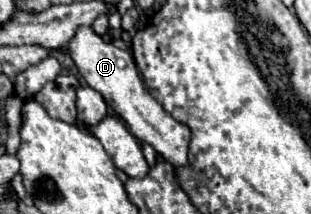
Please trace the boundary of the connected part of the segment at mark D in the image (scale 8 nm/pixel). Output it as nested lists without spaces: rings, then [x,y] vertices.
[[[80,25],[80,29],[76,29],[72,41],[68,43],[68,51],[70,51],[70,57],[76,63],[78,73],[84,77],[84,81],[92,89],[96,89],[104,95],[106,103],[116,111],[116,115],[122,121],[126,121],[130,131],[140,141],[150,143],[174,167],[180,167],[180,165],[188,163],[186,153],[188,153],[188,143],[190,143],[190,129],[186,125],[174,121],[162,109],[162,105],[156,99],[150,97],[150,93],[142,85],[136,61],[134,61],[130,51],[108,45],[100,35],[94,33],[92,27],[86,27],[86,25]]]

